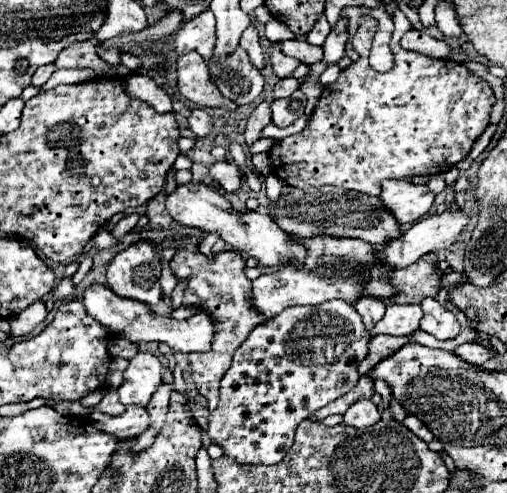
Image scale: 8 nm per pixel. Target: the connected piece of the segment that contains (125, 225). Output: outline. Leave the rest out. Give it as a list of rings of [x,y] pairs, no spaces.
[[[137,213],[126,215],[123,217],[123,219],[121,219],[121,221],[117,223],[113,231],[111,231],[111,234],[117,239],[122,238],[125,234],[133,231],[140,217],[141,215]]]

